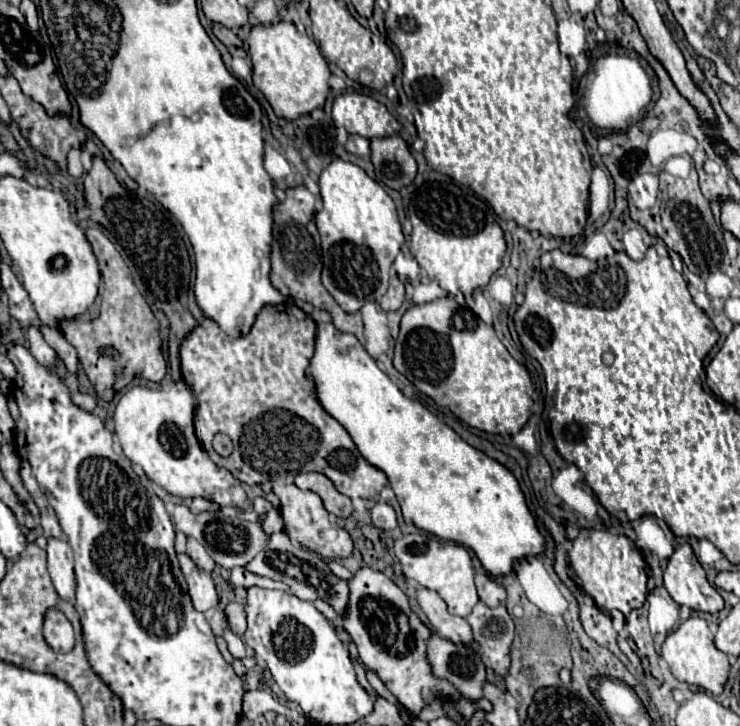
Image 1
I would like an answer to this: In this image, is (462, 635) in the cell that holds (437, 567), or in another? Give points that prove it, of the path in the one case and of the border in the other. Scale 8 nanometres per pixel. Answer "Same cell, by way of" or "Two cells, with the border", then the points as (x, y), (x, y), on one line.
Two cells, with the border (418, 586), (435, 590), (435, 592), (438, 592), (439, 596), (441, 596), (441, 598), (445, 600), (448, 606), (448, 611), (452, 615), (467, 618)

